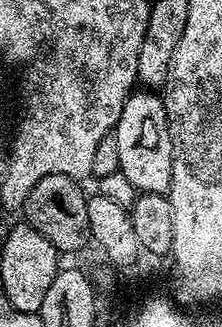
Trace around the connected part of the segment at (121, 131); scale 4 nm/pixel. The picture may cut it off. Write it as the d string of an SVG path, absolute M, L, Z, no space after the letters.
M156 91L132 92L126 99L126 107L122 107L114 136L118 139L119 172L126 175L126 179L130 179L140 193L167 194L172 185L174 147L163 96Z

